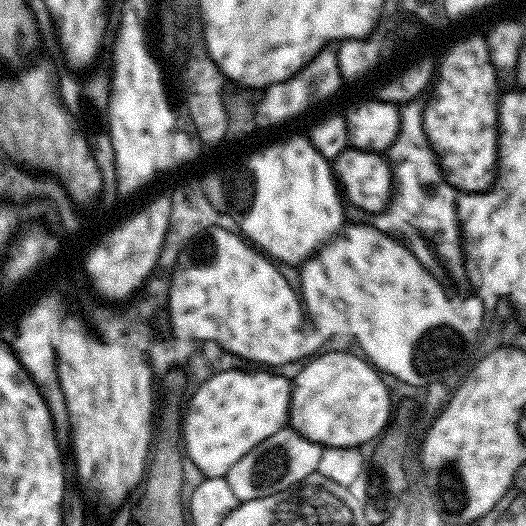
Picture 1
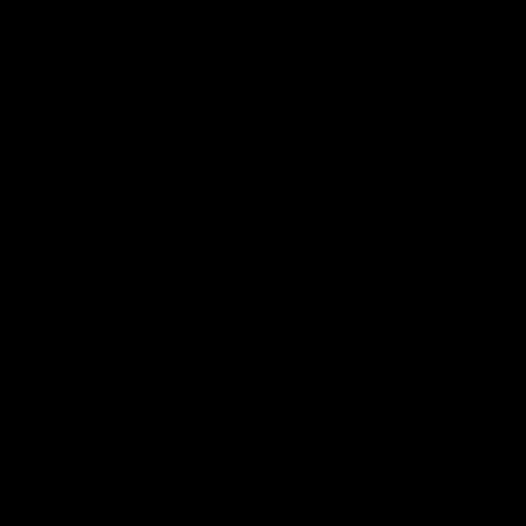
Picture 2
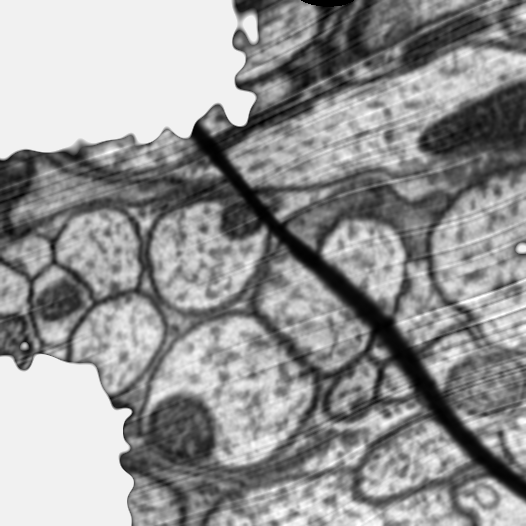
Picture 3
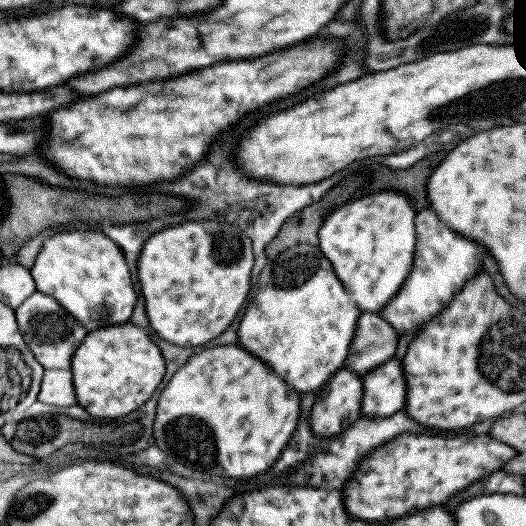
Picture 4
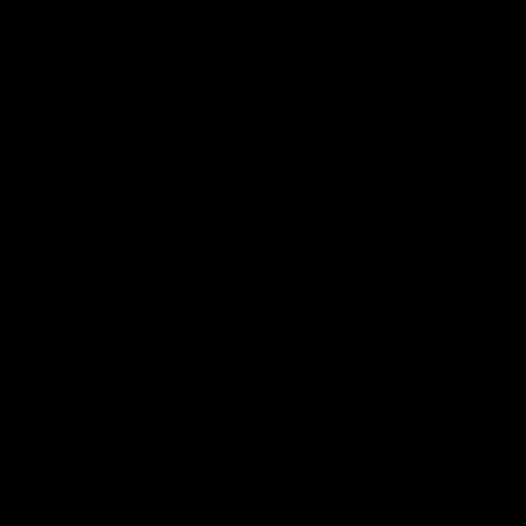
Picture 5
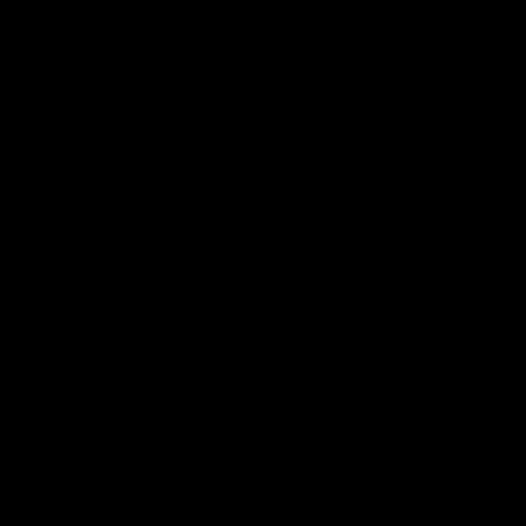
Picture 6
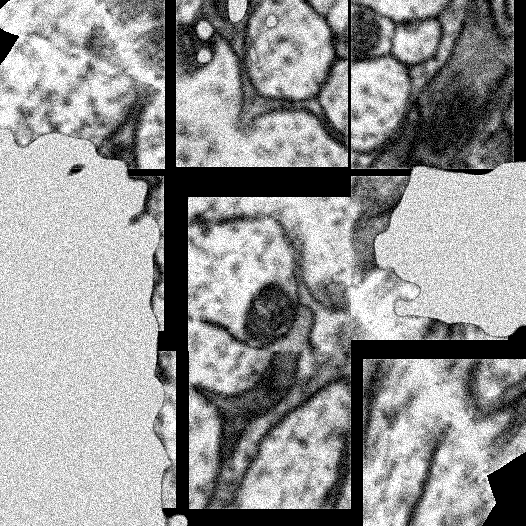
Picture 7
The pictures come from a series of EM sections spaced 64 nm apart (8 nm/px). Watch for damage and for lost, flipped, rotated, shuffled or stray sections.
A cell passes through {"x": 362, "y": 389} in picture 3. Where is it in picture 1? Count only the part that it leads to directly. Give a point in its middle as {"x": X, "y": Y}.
{"x": 366, "y": 177}

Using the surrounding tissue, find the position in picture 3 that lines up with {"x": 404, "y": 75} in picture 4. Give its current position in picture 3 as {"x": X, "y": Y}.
{"x": 407, "y": 79}

